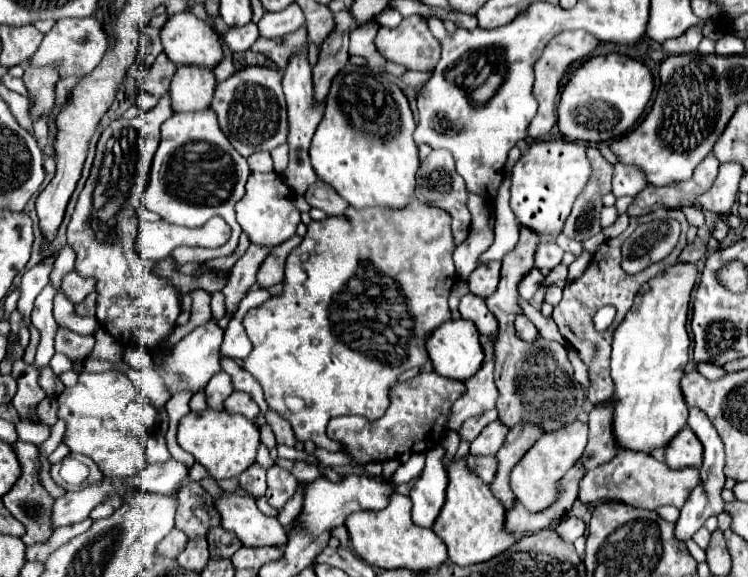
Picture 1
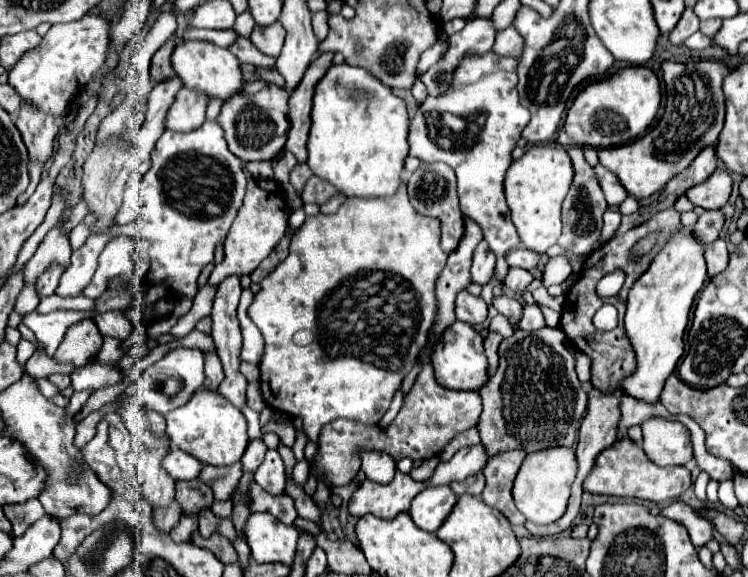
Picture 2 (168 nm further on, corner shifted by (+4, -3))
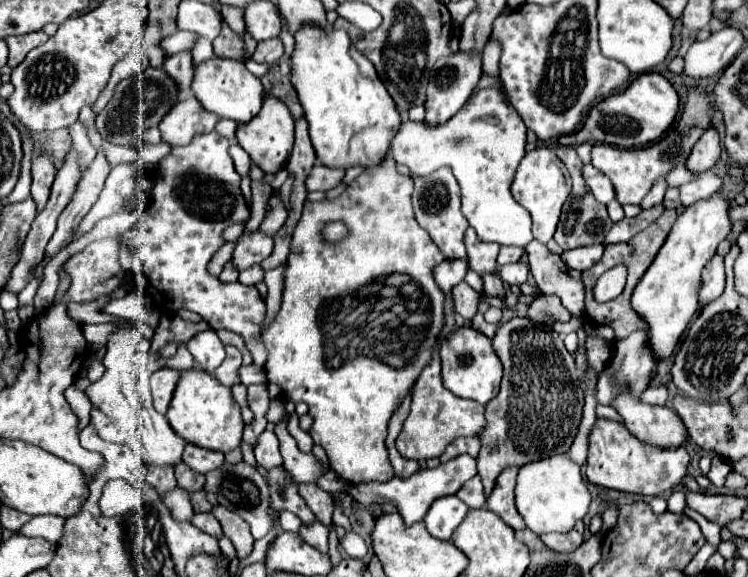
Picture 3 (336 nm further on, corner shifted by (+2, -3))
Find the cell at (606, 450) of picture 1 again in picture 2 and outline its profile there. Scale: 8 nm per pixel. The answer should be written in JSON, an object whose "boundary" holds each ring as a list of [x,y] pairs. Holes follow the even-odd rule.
{"boundary":[[[625,395],[625,401],[621,401],[621,433],[617,435],[619,439],[627,435],[627,427],[631,425],[641,425],[643,421],[647,421],[649,417],[653,415],[665,415],[665,407],[661,405],[661,401],[655,401],[655,403],[645,403],[645,401],[639,401],[635,397],[629,397]]]}

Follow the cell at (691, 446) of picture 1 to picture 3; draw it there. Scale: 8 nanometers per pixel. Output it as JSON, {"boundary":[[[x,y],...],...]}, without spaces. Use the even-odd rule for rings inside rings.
{"boundary":[[[629,395],[617,397],[613,407],[625,419],[625,427],[651,447],[669,449],[685,445],[689,441],[687,427],[683,425],[681,417],[669,407],[645,405],[639,403],[637,397]]]}

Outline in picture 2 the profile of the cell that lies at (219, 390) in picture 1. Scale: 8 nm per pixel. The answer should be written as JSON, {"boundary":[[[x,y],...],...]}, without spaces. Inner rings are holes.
{"boundary":[[[203,351],[203,355],[205,355],[205,383],[203,383],[203,387],[215,391],[217,385],[221,383],[221,377],[223,377],[221,361],[215,351]]]}

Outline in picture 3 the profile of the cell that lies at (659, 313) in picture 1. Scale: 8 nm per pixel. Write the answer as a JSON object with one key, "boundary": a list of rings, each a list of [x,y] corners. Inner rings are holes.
{"boundary":[[[721,193],[687,207],[677,217],[667,241],[663,243],[663,249],[659,249],[655,261],[631,295],[631,307],[649,325],[649,343],[657,363],[663,363],[673,355],[675,347],[679,345],[679,337],[699,307],[701,269],[715,255],[719,241],[723,241],[731,231],[731,221],[727,217],[729,207],[731,205]]]}

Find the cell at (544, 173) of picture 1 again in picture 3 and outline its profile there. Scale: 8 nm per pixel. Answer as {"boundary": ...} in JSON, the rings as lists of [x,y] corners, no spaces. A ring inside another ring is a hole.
{"boundary":[[[537,147],[521,159],[513,185],[511,185],[511,193],[513,193],[515,201],[531,213],[533,237],[541,243],[549,243],[553,239],[553,233],[555,233],[555,227],[557,227],[557,221],[561,215],[561,207],[563,207],[567,195],[571,193],[571,177],[567,173],[567,167],[563,165],[563,161],[559,161],[559,157],[555,157],[553,147]]]}

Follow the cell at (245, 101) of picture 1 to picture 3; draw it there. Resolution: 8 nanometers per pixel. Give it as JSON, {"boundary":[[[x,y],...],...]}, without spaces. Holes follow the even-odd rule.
{"boundary":[[[267,93],[267,97],[263,97],[261,113],[255,115],[251,121],[247,121],[247,125],[237,123],[235,139],[249,153],[253,163],[257,167],[261,167],[265,173],[275,173],[275,171],[283,169],[289,159],[291,147],[293,147],[293,117],[291,117],[287,105],[279,97]]]}

